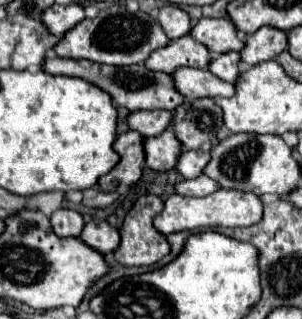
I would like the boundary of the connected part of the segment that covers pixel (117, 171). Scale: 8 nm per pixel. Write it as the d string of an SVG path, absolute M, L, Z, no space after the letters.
M134 130L120 134L112 148L120 154L120 162L98 180L98 188L102 192L114 192L120 184L136 184L142 176L142 162L144 162L144 148L142 136Z

